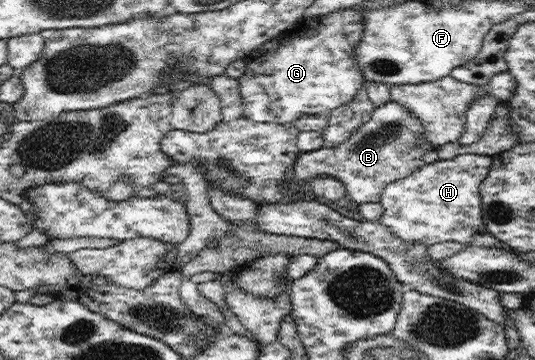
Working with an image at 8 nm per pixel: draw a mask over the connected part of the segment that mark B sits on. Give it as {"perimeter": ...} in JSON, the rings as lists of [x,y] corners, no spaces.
{"perimeter":[[[391,100],[382,106],[377,106],[372,116],[358,130],[354,130],[348,140],[341,142],[338,146],[332,148],[323,146],[310,152],[301,151],[292,170],[295,177],[290,179],[290,185],[293,182],[298,185],[304,184],[310,182],[314,177],[330,175],[344,183],[346,194],[350,196],[351,200],[357,203],[378,203],[387,184],[410,176],[421,166],[432,164],[438,158],[438,149],[425,141],[423,134],[425,132],[421,120],[407,111],[403,104]]]}

